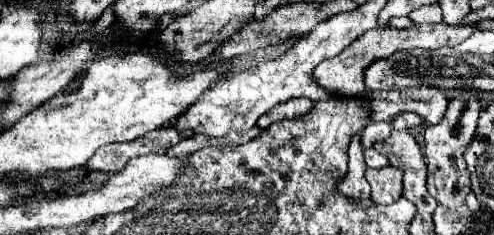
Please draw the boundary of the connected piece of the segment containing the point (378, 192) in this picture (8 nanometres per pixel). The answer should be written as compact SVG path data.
M397 167L367 169L365 179L371 185L371 199L381 205L389 205L401 197L403 191L403 171Z

